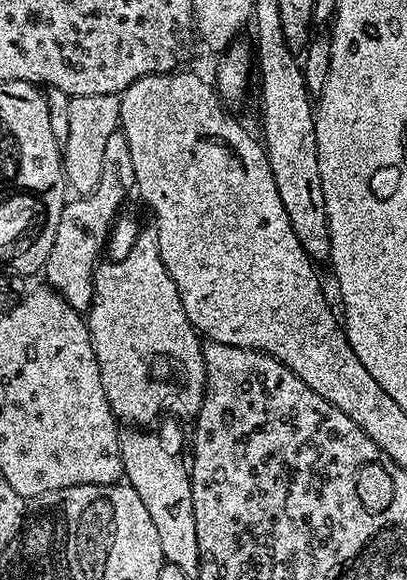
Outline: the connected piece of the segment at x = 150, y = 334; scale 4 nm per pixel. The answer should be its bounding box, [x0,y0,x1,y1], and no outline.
[89,229,207,425]

